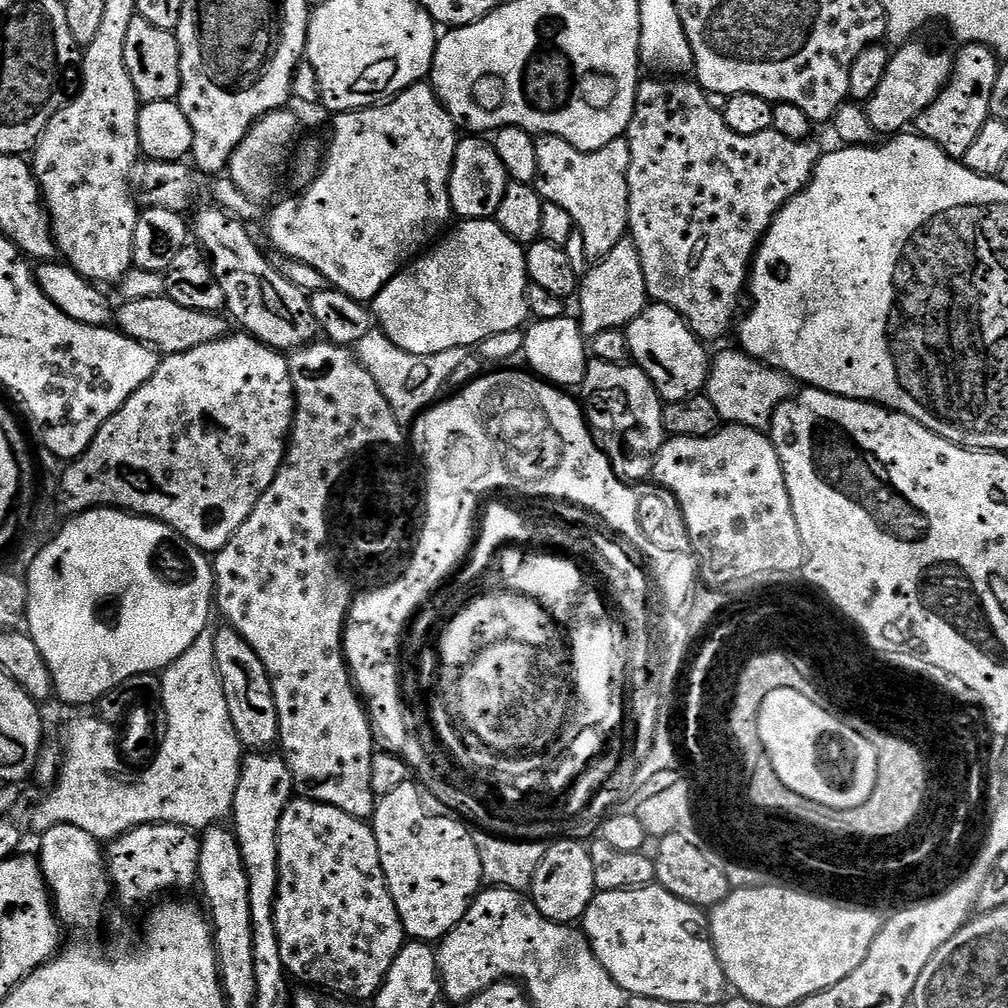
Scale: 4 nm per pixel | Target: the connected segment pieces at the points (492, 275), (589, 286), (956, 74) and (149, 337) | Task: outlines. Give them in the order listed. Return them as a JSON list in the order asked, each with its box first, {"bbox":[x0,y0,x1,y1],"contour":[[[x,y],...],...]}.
[{"bbox":[370,219,530,356],"contour":[[[495,219],[466,220],[459,226],[461,228],[454,229],[455,227],[453,227],[447,233],[447,236],[449,235],[448,240],[441,239],[435,246],[429,247],[427,251],[417,256],[411,264],[407,265],[380,291],[375,300],[371,301],[370,308],[374,313],[374,320],[378,325],[379,331],[385,332],[390,338],[390,342],[394,342],[402,350],[406,350],[410,354],[422,354],[425,356],[426,354],[438,354],[442,350],[454,350],[455,348],[472,350],[479,346],[483,340],[490,338],[490,334],[503,334],[505,330],[514,330],[515,328],[523,329],[529,319],[526,290],[530,281],[526,270],[526,258],[524,257],[525,245],[514,242],[514,238],[510,238],[510,234],[506,234],[506,230],[502,230],[502,226],[498,226]]]},{"bbox":[578,239,650,338],"contour":[[[631,239],[621,240],[606,258],[593,263],[578,284],[578,301],[580,300],[580,316],[578,323],[581,333],[591,338],[603,332],[614,332],[627,329],[628,324],[642,310],[647,308],[650,297],[646,290],[646,278],[642,274],[642,258],[638,258],[638,250]]]},{"bbox":[914,44,1001,158],"contour":[[[965,44],[959,49],[952,66],[952,79],[938,94],[938,98],[922,113],[914,125],[915,131],[925,136],[930,142],[934,142],[947,156],[963,158],[966,150],[978,138],[982,126],[990,119],[990,98],[994,95],[994,82],[998,82],[1001,61],[995,52],[984,44]]]},{"bbox":[114,294,229,356],"contour":[[[166,294],[159,295],[140,296],[137,300],[126,301],[121,308],[119,305],[114,312],[115,327],[130,339],[164,356],[182,354],[186,350],[194,350],[194,346],[206,346],[229,335],[229,321],[221,313],[190,310],[186,306],[178,306],[178,302]]]}]

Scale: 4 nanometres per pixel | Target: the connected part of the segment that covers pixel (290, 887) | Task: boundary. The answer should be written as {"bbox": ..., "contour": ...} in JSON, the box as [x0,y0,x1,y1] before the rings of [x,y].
{"bbox":[274,798,406,1001],"contour":[[[294,798],[286,806],[278,826],[278,866],[280,877],[274,926],[285,973],[291,979],[293,976],[301,980],[304,983],[301,985],[325,988],[328,991],[325,993],[337,997],[371,1001],[406,943],[406,933],[398,906],[394,906],[394,898],[388,889],[382,858],[378,854],[378,838],[371,823],[354,818],[354,814],[346,814],[346,810],[338,810],[338,806]]]}

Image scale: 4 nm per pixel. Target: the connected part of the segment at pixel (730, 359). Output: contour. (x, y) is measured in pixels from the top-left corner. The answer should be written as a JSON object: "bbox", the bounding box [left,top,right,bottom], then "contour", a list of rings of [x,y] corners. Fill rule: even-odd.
{"bbox":[706,350,798,429],"contour":[[[742,350],[736,352],[715,353],[710,364],[706,395],[714,402],[714,410],[718,410],[721,421],[729,425],[741,424],[744,428],[767,429],[772,422],[774,410],[782,402],[791,400],[798,391],[797,381],[785,372],[769,368],[753,356]]]}

